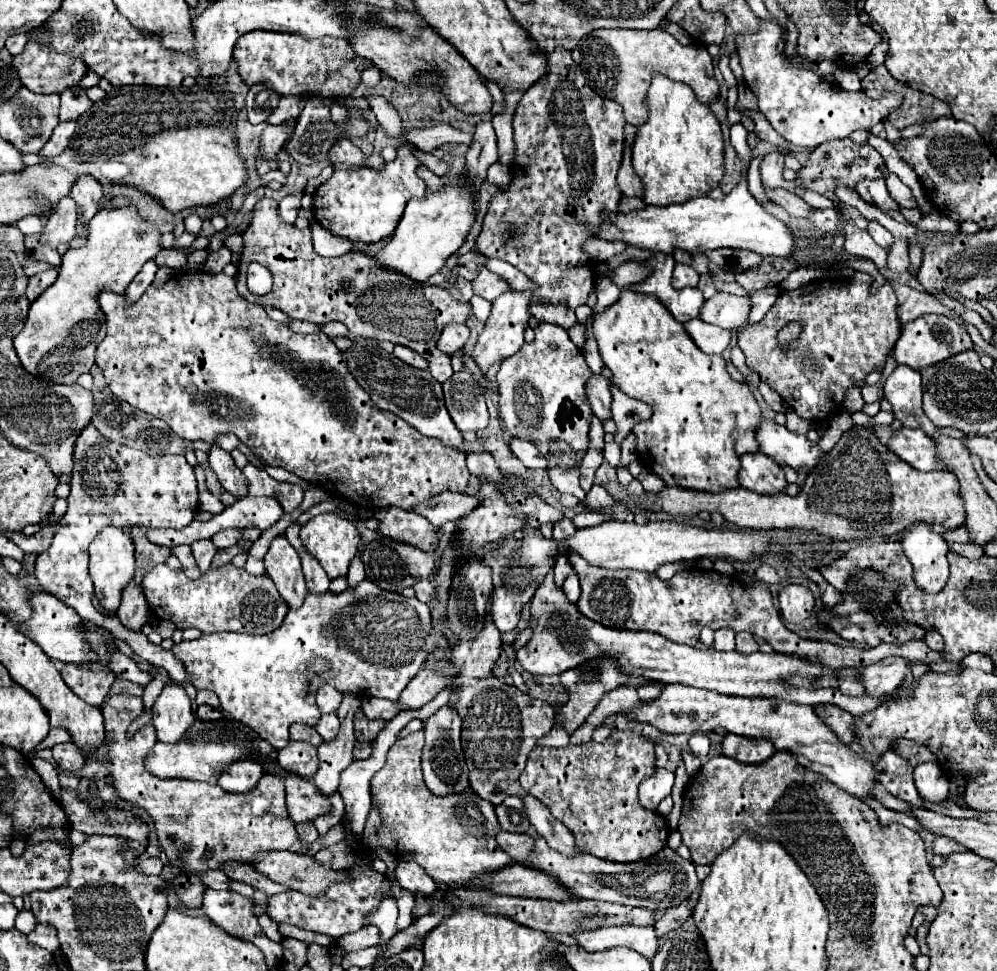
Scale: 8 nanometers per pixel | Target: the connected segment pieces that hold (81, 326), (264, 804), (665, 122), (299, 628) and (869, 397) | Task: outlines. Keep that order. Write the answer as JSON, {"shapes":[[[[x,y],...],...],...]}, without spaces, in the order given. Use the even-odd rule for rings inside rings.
{"shapes":[[[[121,207],[111,211],[99,211],[91,223],[89,223],[89,237],[87,245],[79,249],[69,249],[63,255],[63,263],[59,267],[57,281],[37,297],[31,307],[25,321],[23,331],[13,339],[17,357],[21,359],[21,365],[35,377],[49,381],[49,383],[65,383],[73,385],[81,373],[89,373],[89,369],[95,363],[95,349],[105,337],[105,315],[101,307],[97,305],[97,293],[101,291],[113,291],[113,293],[125,293],[131,279],[141,271],[141,267],[151,261],[159,251],[159,233],[157,229],[143,221],[133,207]]],[[[115,695],[107,701],[103,707],[105,715],[105,727],[109,731],[109,737],[113,739],[109,745],[105,745],[105,767],[111,771],[115,791],[125,799],[135,803],[137,807],[143,807],[155,821],[157,837],[161,843],[161,849],[167,853],[169,861],[177,867],[181,867],[185,873],[193,871],[207,871],[207,869],[220,869],[227,861],[236,861],[243,864],[251,864],[261,851],[291,851],[291,853],[309,853],[313,845],[301,845],[295,823],[315,821],[321,815],[327,815],[331,811],[329,797],[321,797],[317,789],[313,789],[313,783],[307,779],[301,779],[297,775],[285,775],[283,781],[277,775],[265,773],[261,781],[255,785],[255,789],[249,789],[245,793],[227,793],[219,785],[209,785],[201,781],[185,781],[185,779],[159,779],[151,775],[143,761],[149,749],[155,745],[155,729],[153,725],[141,727],[133,737],[127,737],[127,729],[131,721],[135,721],[143,713],[143,699],[131,697],[131,695]],[[185,845],[191,845],[191,851],[185,851]],[[185,853],[185,865],[177,861],[177,855]]],[[[655,75],[647,95],[649,121],[639,127],[635,145],[633,145],[633,167],[643,183],[643,201],[651,205],[671,205],[685,203],[695,197],[705,197],[711,189],[719,187],[725,175],[725,157],[723,157],[723,135],[721,125],[709,105],[697,101],[691,87],[675,83],[663,75]]],[[[365,579],[357,589],[347,589],[341,595],[309,593],[305,603],[297,611],[291,609],[283,625],[269,635],[241,635],[227,631],[209,633],[195,641],[175,643],[171,651],[183,663],[189,681],[197,689],[217,693],[227,717],[249,725],[279,751],[289,743],[289,727],[293,723],[305,723],[309,727],[317,725],[321,711],[315,705],[315,693],[319,687],[335,685],[339,691],[351,691],[359,697],[383,697],[395,701],[433,649],[435,635],[429,607],[415,597],[405,599],[399,593],[383,591]]],[[[879,381],[879,383],[871,385],[871,387],[861,387],[861,393],[863,393],[865,403],[875,403],[875,401],[879,401],[883,397],[883,383]]]]}

